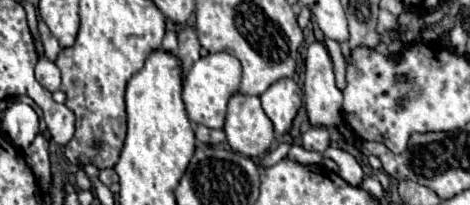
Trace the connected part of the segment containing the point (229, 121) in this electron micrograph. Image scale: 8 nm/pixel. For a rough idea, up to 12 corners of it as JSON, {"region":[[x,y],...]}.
{"region":[[234,94],[224,132],[230,148],[262,158],[274,128],[258,96]]}

